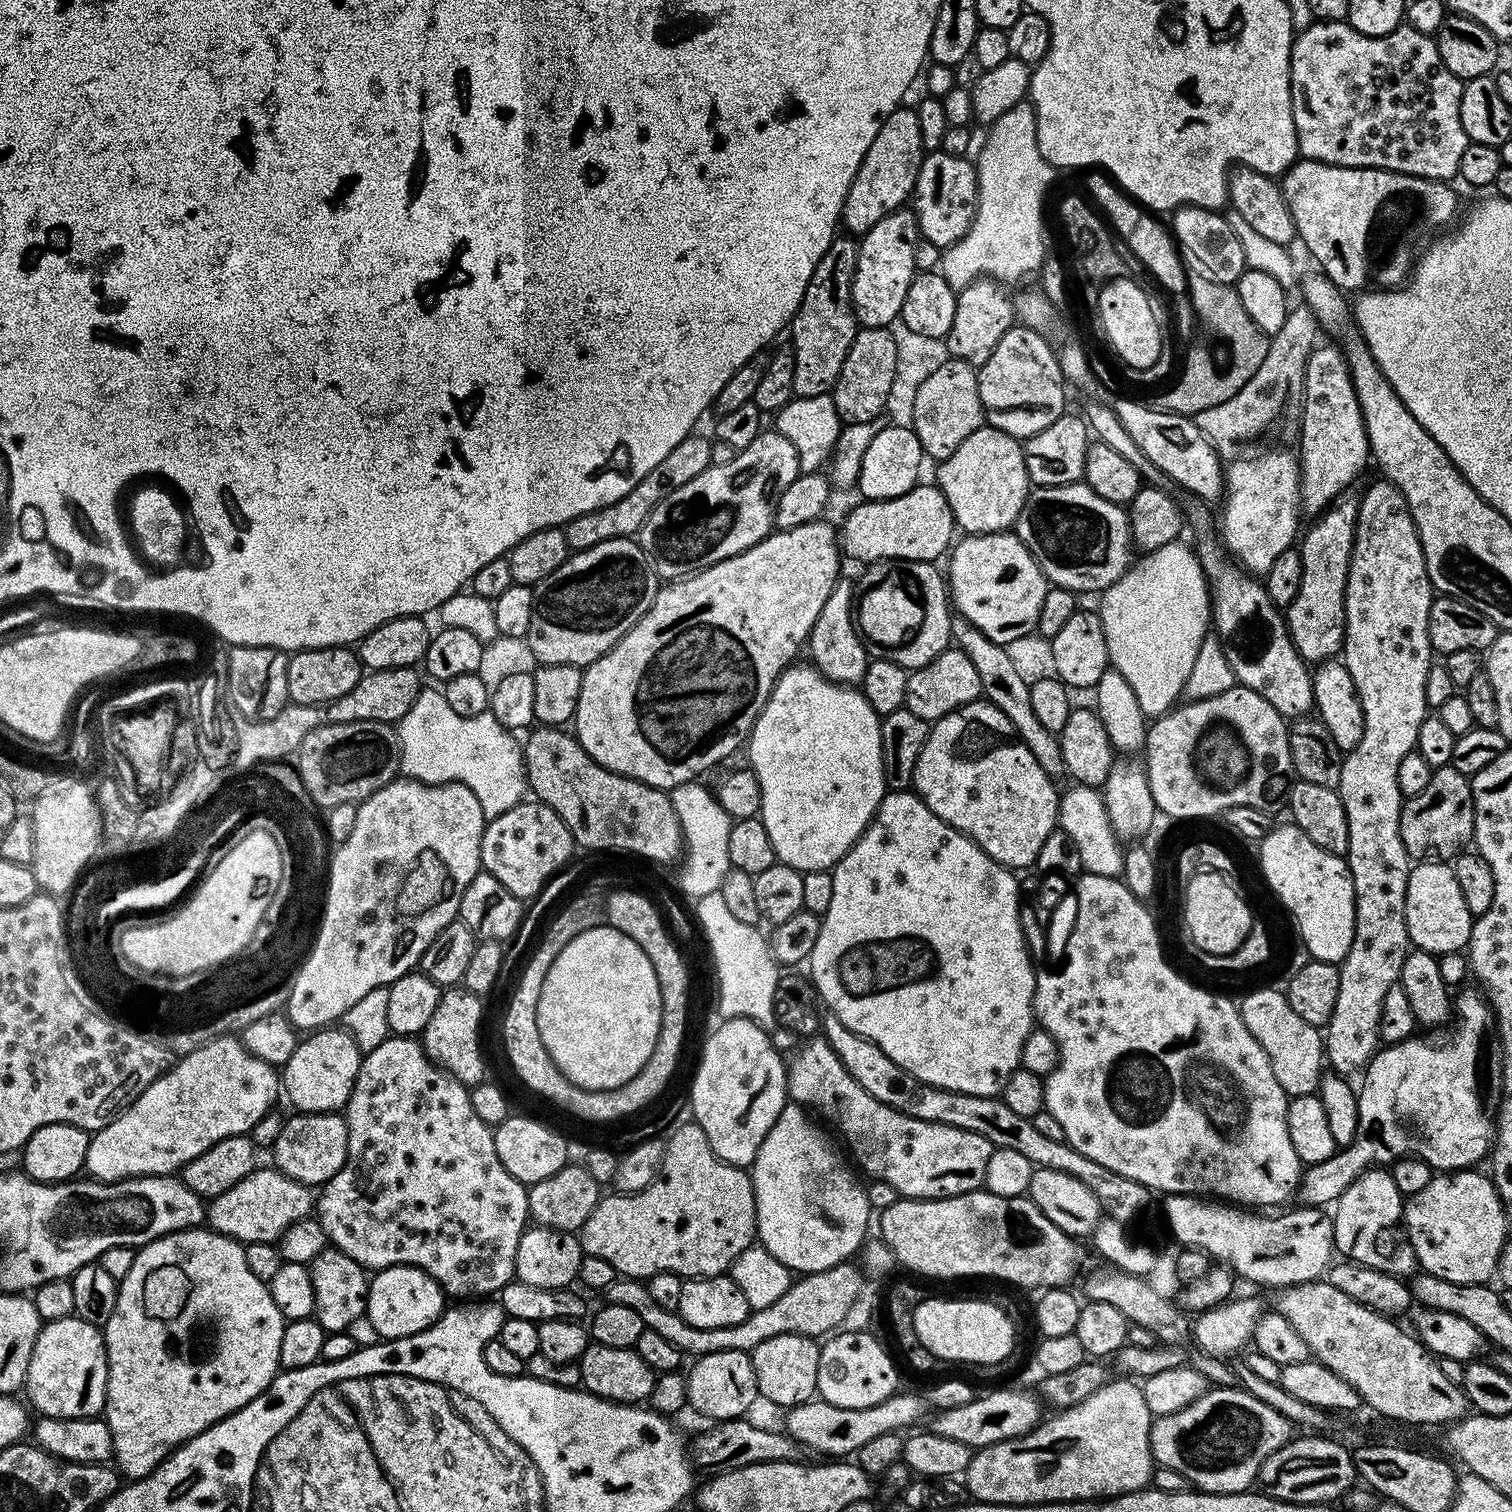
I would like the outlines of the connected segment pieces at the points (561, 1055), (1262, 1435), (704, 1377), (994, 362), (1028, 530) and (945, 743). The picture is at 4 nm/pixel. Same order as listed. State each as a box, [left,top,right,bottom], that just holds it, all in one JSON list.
[[538,926,662,1091],[1150,1386,1294,1496],[686,1350,756,1422],[976,326,1066,441],[1014,482,1134,594],[912,698,1060,870]]

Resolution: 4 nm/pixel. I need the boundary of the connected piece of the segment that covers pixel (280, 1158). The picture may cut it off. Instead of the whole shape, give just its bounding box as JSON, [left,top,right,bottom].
[270,1112,348,1186]

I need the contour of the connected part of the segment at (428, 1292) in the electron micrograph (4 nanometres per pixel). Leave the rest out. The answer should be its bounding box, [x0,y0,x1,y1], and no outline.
[367,1266,446,1340]

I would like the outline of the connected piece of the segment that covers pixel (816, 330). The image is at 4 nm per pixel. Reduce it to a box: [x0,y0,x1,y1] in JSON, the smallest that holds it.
[790,234,858,399]

